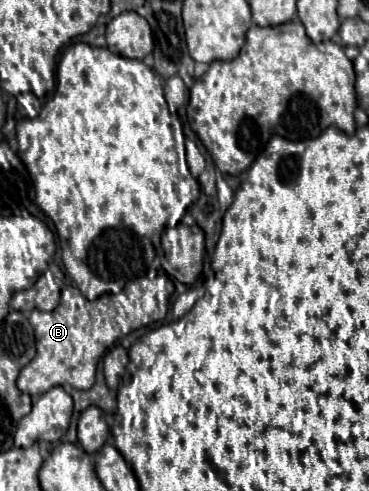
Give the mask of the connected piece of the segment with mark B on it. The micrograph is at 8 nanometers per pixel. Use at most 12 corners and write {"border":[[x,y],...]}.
{"border":[[132,280],[86,300],[64,286],[32,310],[36,356],[18,388],[90,390],[100,356],[162,321],[173,282]]}

